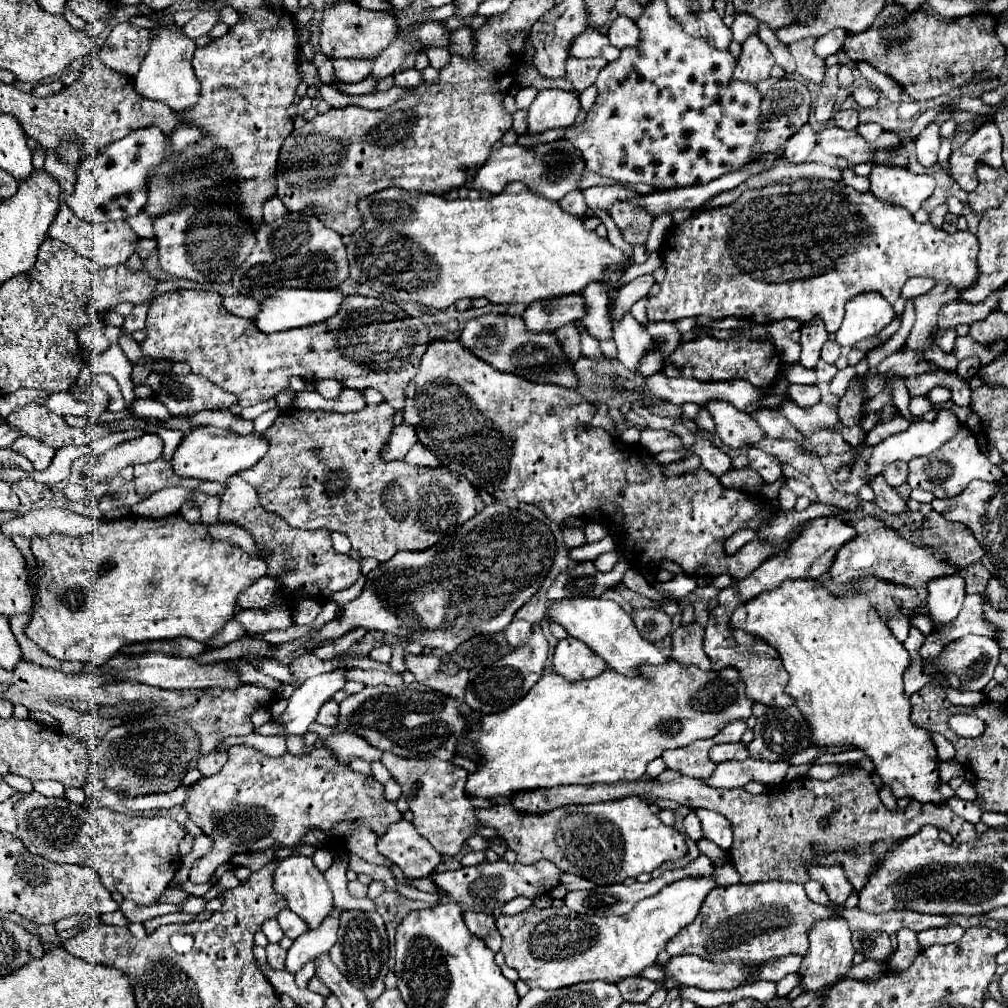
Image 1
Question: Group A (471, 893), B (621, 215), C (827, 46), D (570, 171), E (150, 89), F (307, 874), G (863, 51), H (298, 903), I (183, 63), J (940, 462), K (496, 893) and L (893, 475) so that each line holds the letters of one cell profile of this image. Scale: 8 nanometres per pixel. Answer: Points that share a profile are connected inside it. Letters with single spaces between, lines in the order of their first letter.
A K
B
C
D
E I
F H
G
J
L

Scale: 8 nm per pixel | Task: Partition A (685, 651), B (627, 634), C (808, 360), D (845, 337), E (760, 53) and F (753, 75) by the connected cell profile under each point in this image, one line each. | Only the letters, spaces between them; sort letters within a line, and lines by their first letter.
A
B
C
D
E F

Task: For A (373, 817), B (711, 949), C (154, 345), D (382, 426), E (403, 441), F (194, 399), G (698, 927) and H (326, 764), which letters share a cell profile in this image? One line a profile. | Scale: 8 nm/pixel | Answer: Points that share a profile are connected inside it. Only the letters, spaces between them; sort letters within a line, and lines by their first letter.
A H
B G
C
D
E
F

